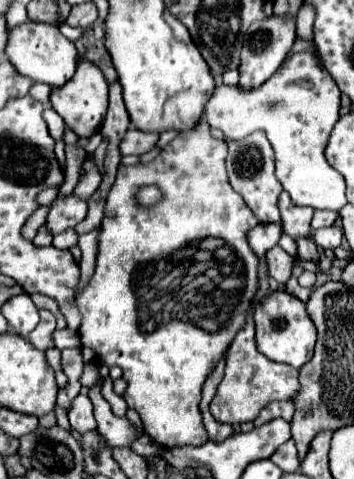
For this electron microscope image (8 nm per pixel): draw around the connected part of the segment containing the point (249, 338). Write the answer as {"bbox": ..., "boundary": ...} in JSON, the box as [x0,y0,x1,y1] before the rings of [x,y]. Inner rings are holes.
{"bbox":[211,305,299,423],"boundary":[[[255,305],[249,307],[247,321],[239,329],[237,337],[233,339],[231,347],[227,349],[227,369],[225,377],[217,387],[217,393],[211,401],[211,415],[221,421],[221,423],[243,423],[243,421],[253,421],[259,411],[271,403],[271,401],[289,401],[299,389],[297,375],[299,371],[293,369],[291,365],[281,365],[271,359],[267,359],[263,353],[259,353],[255,345],[255,321],[253,321]]]}

